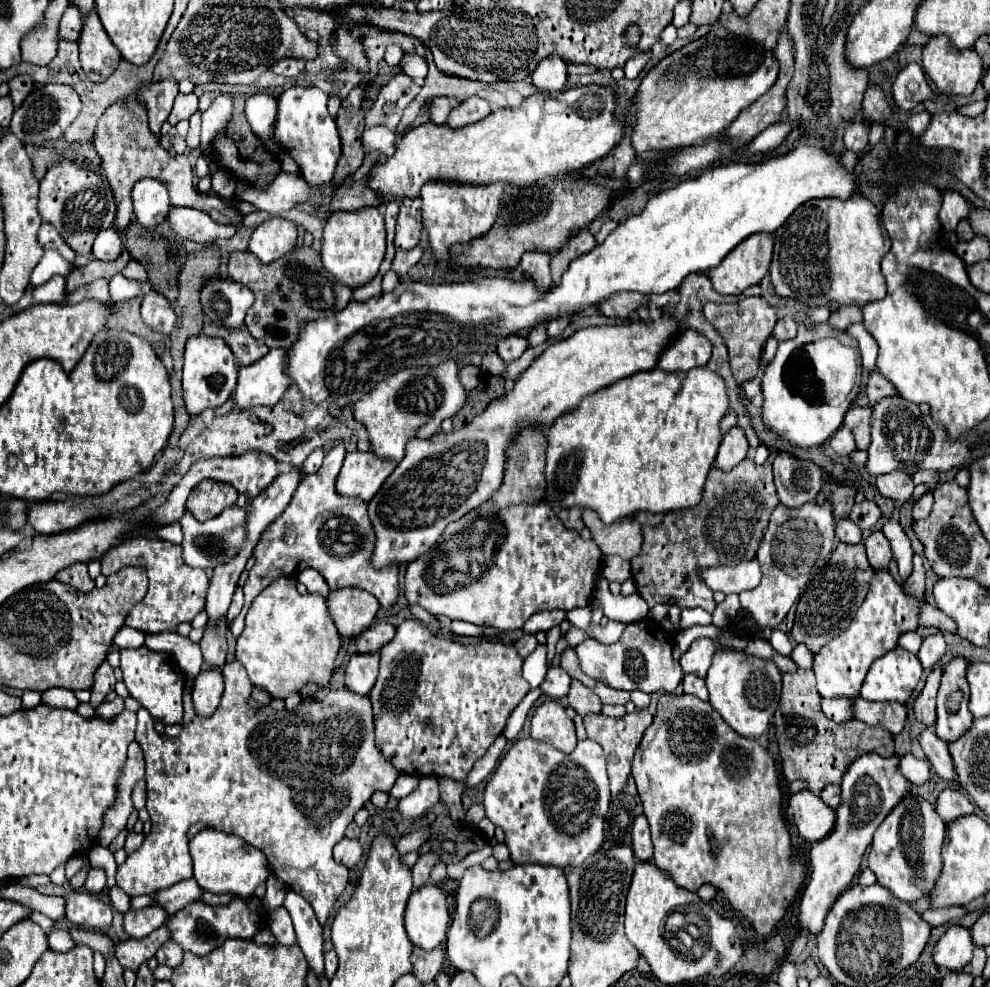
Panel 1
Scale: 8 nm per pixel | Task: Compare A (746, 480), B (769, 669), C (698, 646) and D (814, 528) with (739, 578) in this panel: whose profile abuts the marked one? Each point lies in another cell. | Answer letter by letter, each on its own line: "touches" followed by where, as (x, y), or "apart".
A: touches (719, 566)
B: apart
C: apart
D: touches (760, 580)

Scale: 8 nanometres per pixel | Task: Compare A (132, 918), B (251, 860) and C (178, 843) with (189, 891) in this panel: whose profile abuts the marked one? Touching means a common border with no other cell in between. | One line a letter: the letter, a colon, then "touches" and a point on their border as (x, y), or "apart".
A: touches (163, 908)
B: touches (198, 884)
C: touches (173, 885)

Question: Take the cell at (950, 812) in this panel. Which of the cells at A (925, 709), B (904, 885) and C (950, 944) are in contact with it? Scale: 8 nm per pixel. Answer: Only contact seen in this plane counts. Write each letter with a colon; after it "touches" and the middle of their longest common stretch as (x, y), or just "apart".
A: apart
B: touches (939, 816)
C: apart

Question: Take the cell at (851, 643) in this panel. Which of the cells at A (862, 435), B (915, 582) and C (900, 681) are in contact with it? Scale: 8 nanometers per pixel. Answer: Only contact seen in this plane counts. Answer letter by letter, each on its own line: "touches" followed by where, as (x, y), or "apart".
A: apart
B: touches (910, 592)
C: touches (870, 666)

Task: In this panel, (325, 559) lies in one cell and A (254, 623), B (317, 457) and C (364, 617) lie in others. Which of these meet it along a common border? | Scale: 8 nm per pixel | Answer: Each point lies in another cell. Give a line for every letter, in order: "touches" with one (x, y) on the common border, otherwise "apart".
A: touches (256, 597)
B: touches (319, 467)
C: touches (362, 589)

